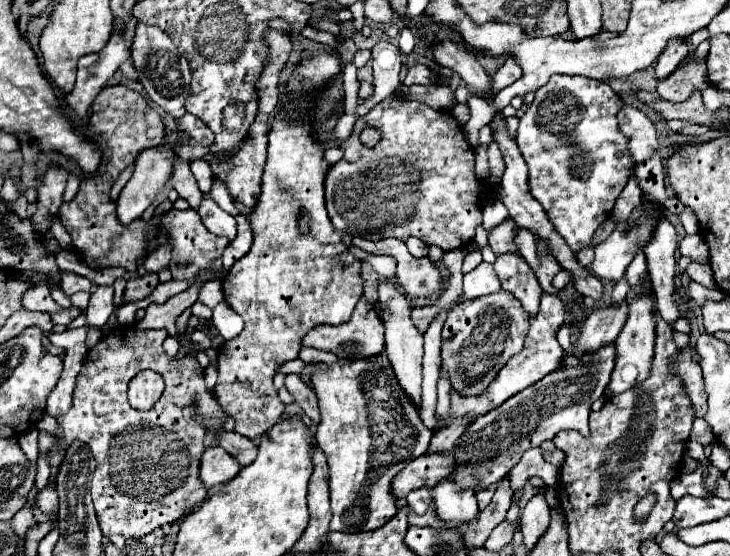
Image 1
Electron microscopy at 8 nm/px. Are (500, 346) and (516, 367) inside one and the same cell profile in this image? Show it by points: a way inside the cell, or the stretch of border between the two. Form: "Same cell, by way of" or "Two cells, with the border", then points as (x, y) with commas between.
Two cells, with the border (484, 390), (486, 385), (491, 383), (491, 380), (497, 376), (499, 370), (523, 349), (524, 339), (529, 331), (529, 319)

